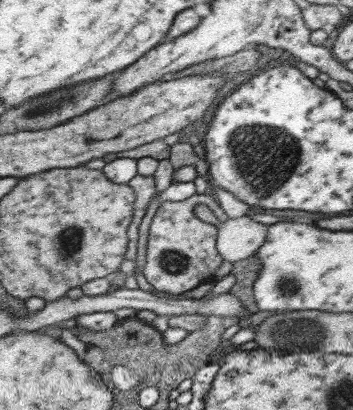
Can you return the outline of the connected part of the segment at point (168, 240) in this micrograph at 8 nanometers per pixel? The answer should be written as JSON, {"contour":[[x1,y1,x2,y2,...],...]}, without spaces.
{"contour":[[195,194,185,201,165,201,157,210,149,228,146,243,146,264,143,274,154,290,168,294,183,294,213,279,213,273,223,263,218,250,220,227,205,223,195,215,195,205,206,205,223,223,229,217,219,202,208,194]]}

